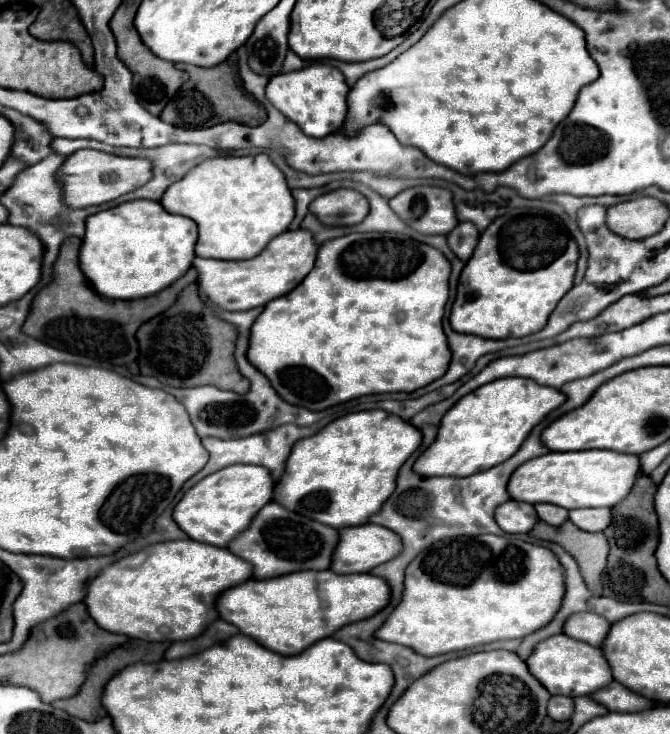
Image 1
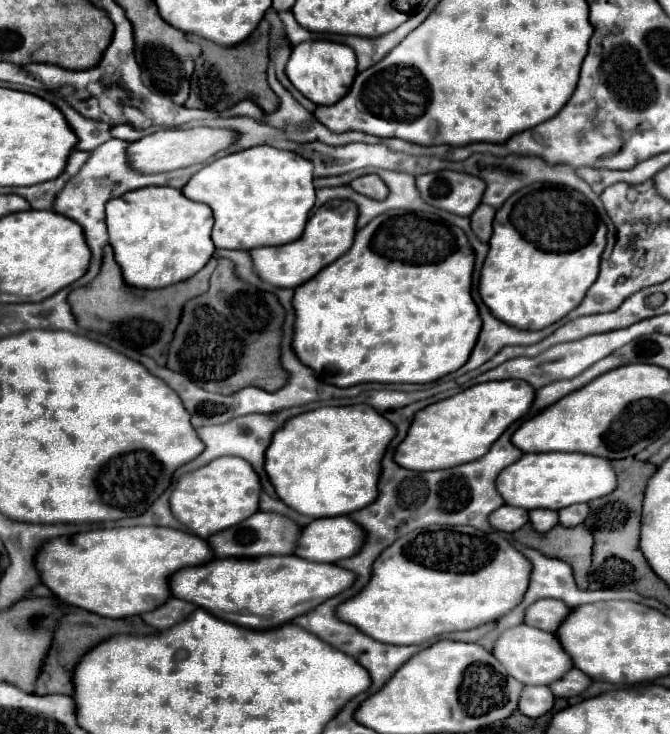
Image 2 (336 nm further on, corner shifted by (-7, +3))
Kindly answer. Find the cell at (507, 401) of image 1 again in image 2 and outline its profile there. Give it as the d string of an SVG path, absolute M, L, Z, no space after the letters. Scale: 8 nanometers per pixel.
M490 381L472 385L454 397L420 409L408 427L408 435L396 447L394 461L404 465L404 469L416 471L448 469L452 465L476 461L528 411L532 399L534 389L526 381Z

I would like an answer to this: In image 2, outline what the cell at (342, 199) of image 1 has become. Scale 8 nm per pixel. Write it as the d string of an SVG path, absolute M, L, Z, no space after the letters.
M362 175L362 177L354 179L350 183L350 187L366 197L372 197L372 199L388 197L388 187L384 185L384 181L380 181L378 175Z

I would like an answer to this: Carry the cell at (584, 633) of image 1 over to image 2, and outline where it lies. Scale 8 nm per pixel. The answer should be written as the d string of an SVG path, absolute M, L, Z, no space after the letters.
M540 599L532 603L524 615L524 623L544 631L556 631L562 619L568 615L568 607L556 599Z

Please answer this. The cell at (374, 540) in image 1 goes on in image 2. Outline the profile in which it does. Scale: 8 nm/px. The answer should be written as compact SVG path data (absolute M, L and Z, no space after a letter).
M348 517L314 519L300 531L296 555L318 563L336 563L360 551L364 533Z

